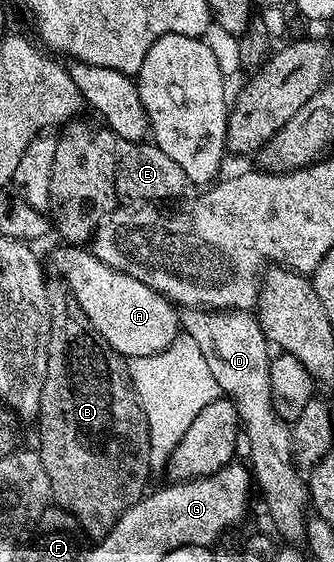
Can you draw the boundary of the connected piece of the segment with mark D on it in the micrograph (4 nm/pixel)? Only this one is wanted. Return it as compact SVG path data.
M186 307L180 312L179 323L184 334L199 345L203 357L207 357L207 366L215 381L220 385L222 392L232 399L233 406L237 409L243 424L243 439L249 442L249 459L252 474L255 476L255 483L265 490L265 503L269 506L269 515L277 526L276 534L282 540L290 539L290 544L297 545L305 539L305 525L307 522L306 509L310 506L309 484L306 476L299 470L293 458L293 432L290 424L282 419L281 414L273 404L273 390L271 389L271 373L269 365L271 362L271 344L266 339L261 322L257 320L256 314L248 311L211 311Z

